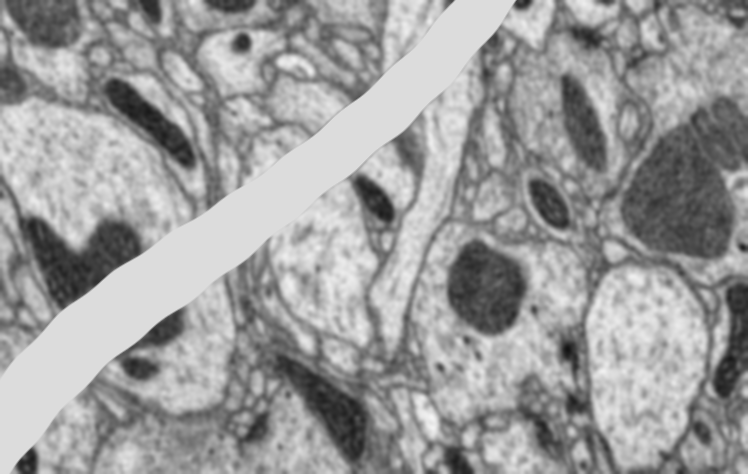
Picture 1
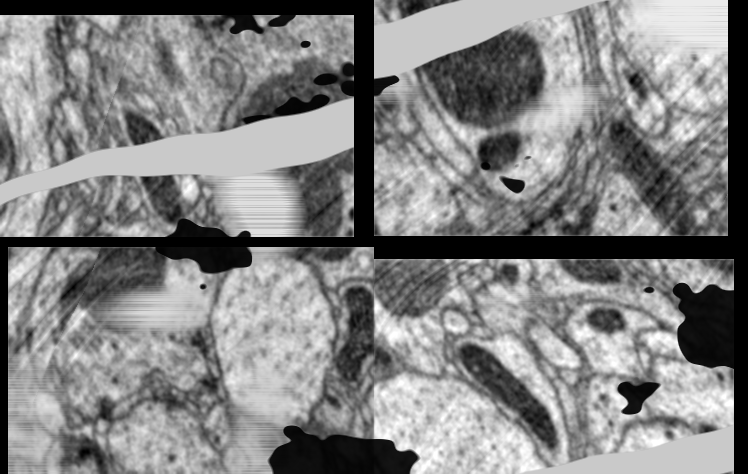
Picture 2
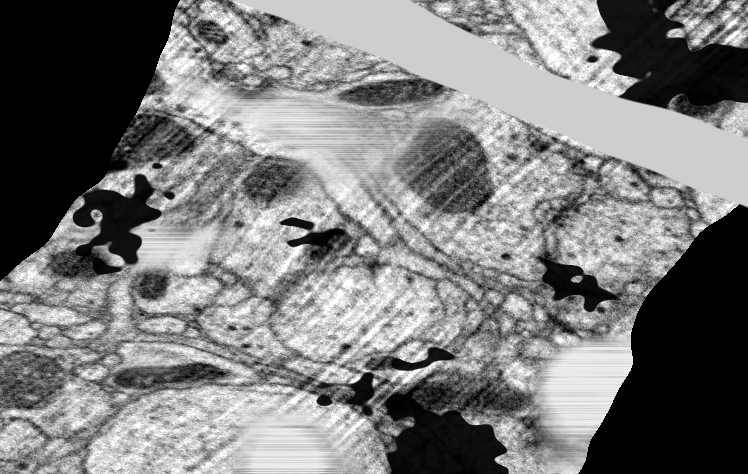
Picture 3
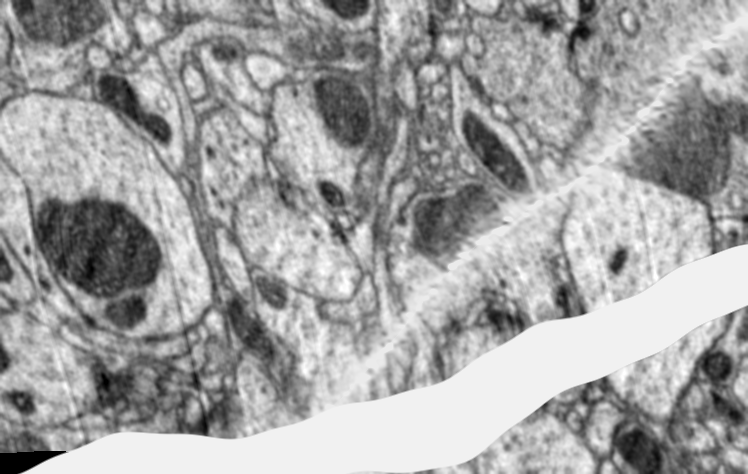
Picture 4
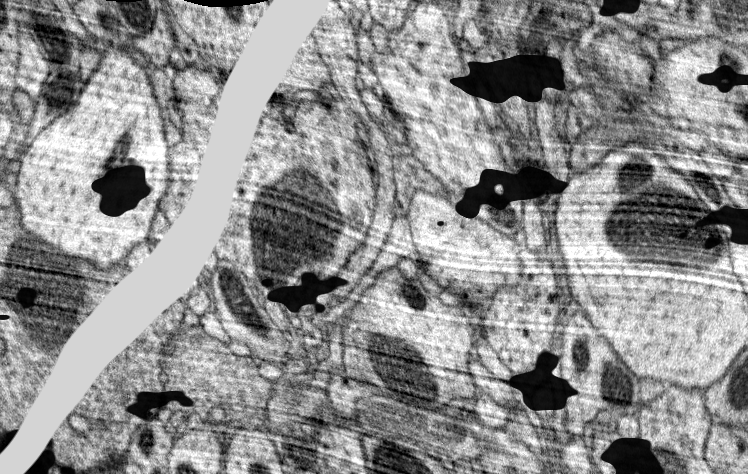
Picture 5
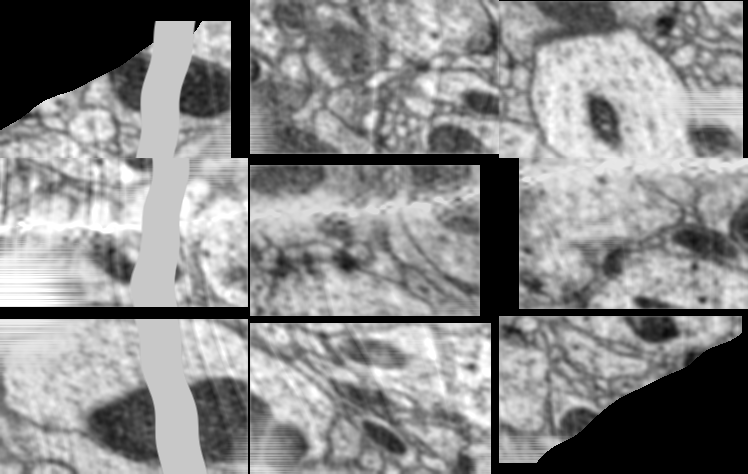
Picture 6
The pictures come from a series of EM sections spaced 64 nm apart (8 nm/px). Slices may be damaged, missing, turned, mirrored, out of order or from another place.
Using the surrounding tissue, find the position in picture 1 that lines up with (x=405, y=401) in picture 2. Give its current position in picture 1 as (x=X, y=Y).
(x=29, y=116)

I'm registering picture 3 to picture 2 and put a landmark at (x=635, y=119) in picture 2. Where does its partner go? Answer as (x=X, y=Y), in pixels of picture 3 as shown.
(x=408, y=378)

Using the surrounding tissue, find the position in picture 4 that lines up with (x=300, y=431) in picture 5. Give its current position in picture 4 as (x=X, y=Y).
(x=436, y=15)

